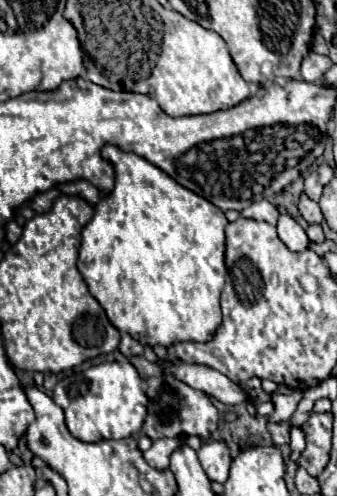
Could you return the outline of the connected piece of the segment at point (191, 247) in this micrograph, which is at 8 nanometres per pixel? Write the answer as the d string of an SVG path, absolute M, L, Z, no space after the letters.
M104 144L102 158L114 166L114 188L100 198L92 220L84 226L78 258L78 270L90 294L100 302L118 330L136 336L142 344L170 346L184 340L210 340L222 320L220 290L226 278L224 228L228 224L224 212L138 154Z

